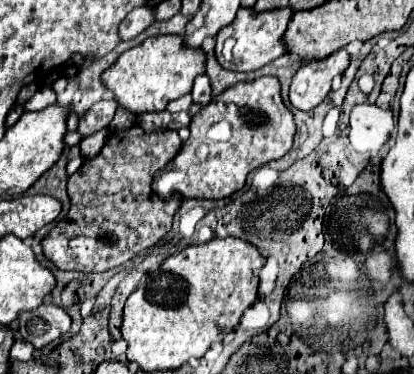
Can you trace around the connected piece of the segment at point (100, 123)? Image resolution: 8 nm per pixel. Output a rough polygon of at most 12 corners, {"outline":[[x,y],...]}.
{"outline":[[115,99],[95,103],[79,121],[83,137],[109,127],[117,111]]}

